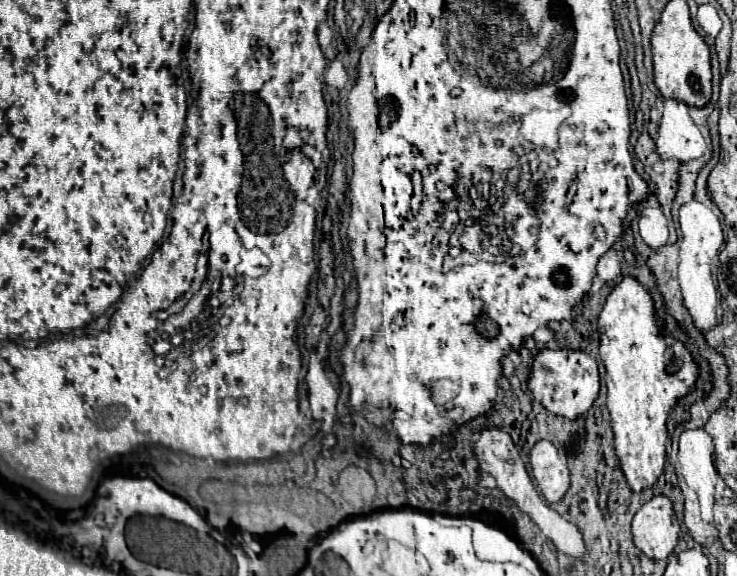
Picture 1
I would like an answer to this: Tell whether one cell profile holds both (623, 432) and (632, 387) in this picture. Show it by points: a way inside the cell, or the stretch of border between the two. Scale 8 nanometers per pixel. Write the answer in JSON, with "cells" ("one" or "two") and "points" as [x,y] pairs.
{"cells":"one","points":[[625,407]]}

